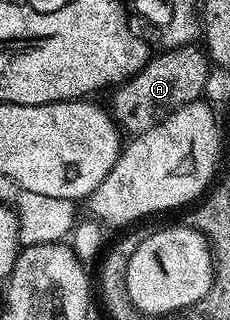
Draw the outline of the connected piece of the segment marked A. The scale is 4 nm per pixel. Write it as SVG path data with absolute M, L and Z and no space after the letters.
M192 44L162 49L161 54L154 53L149 63L138 74L120 83L112 91L113 106L111 113L120 129L136 136L159 124L168 114L173 114L181 106L198 101L204 95L209 79L211 59L200 45Z

